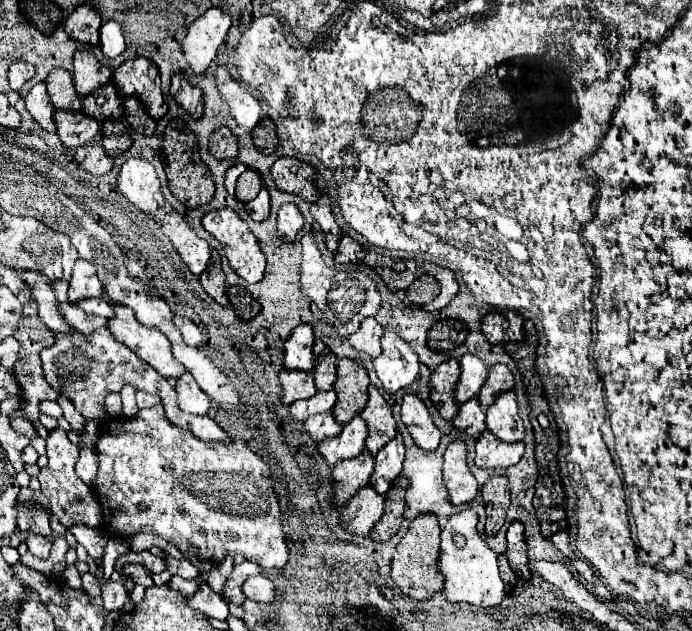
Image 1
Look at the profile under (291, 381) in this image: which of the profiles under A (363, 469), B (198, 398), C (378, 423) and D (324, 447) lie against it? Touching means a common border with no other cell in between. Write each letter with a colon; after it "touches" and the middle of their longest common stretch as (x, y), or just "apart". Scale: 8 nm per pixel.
A: apart
B: apart
C: apart
D: apart

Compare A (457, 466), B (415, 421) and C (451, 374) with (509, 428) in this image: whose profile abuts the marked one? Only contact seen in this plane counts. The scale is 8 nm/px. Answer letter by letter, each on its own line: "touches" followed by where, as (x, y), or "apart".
A: apart
B: apart
C: apart

